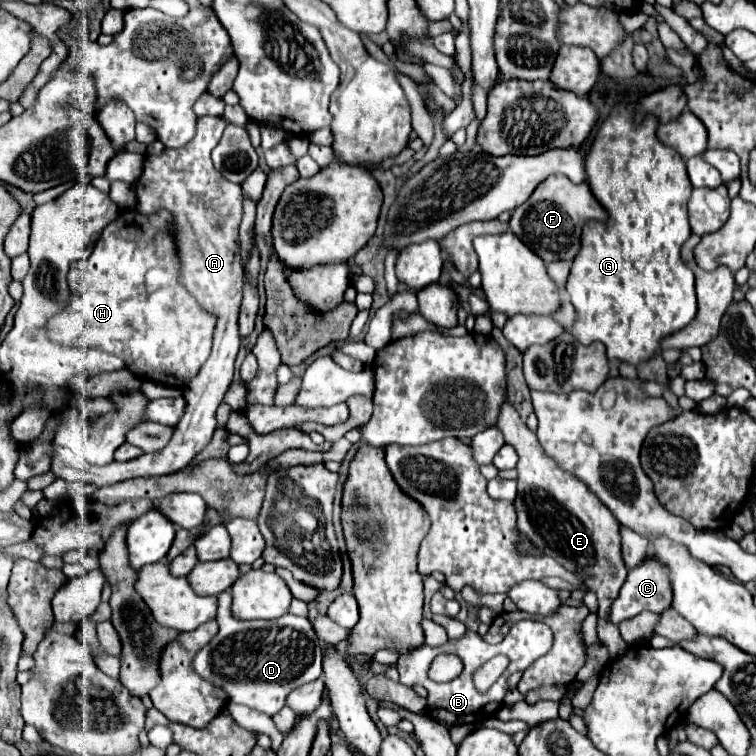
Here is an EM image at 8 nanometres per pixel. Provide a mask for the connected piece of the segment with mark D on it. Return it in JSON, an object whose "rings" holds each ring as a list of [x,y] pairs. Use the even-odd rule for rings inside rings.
{"rings":[[[228,590],[218,596],[216,622],[218,622],[220,630],[210,640],[210,644],[206,644],[196,654],[194,670],[202,678],[210,680],[214,686],[226,690],[230,702],[244,704],[248,708],[254,708],[258,712],[274,716],[286,704],[286,698],[294,688],[320,678],[320,674],[322,674],[320,640],[318,640],[318,636],[316,636],[316,632],[312,628],[312,622],[308,618],[284,614],[284,616],[280,616],[276,620],[234,620],[234,616],[230,612],[230,602],[232,602],[232,596],[230,596]]]}

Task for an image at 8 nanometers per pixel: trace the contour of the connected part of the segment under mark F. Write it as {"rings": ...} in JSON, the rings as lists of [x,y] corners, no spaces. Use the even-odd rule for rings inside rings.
{"rings":[[[550,176],[532,192],[532,196],[512,212],[510,230],[544,262],[572,262],[580,250],[580,232],[586,220],[604,222],[608,212],[594,198],[588,182],[574,184],[566,176]]]}

